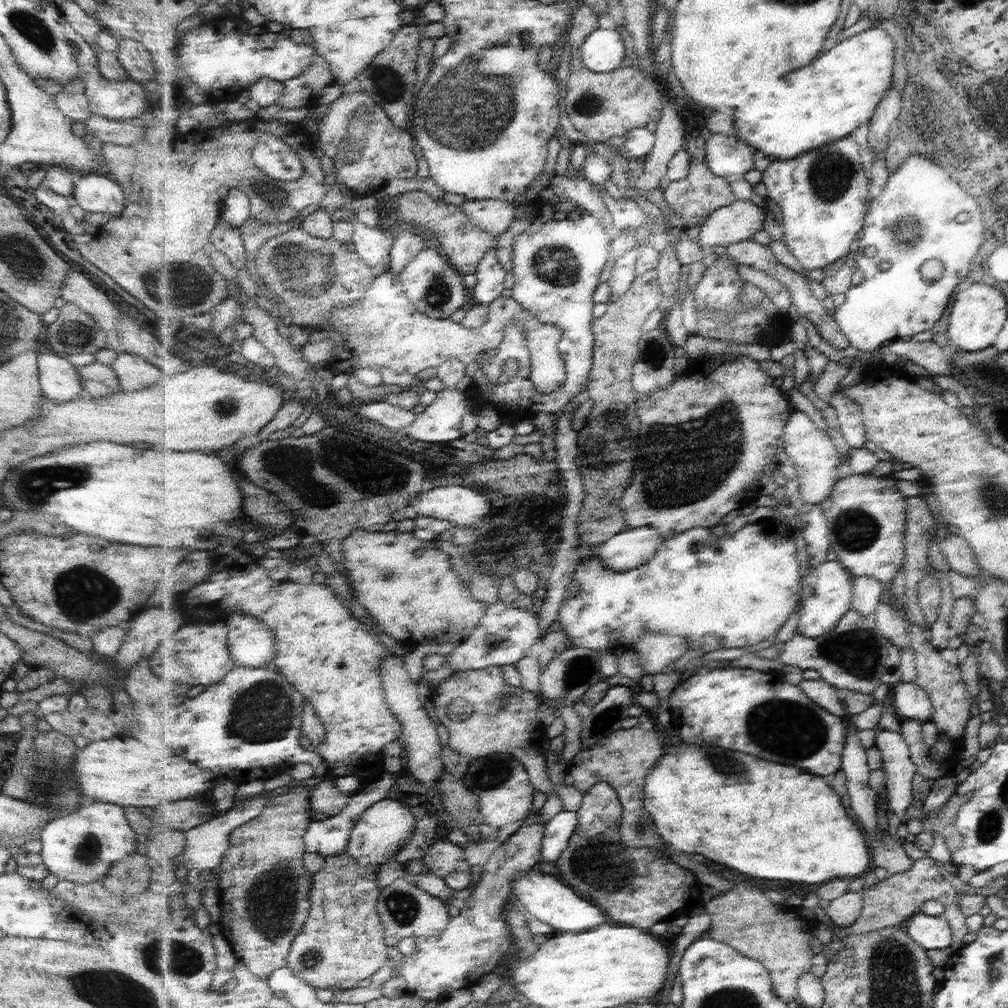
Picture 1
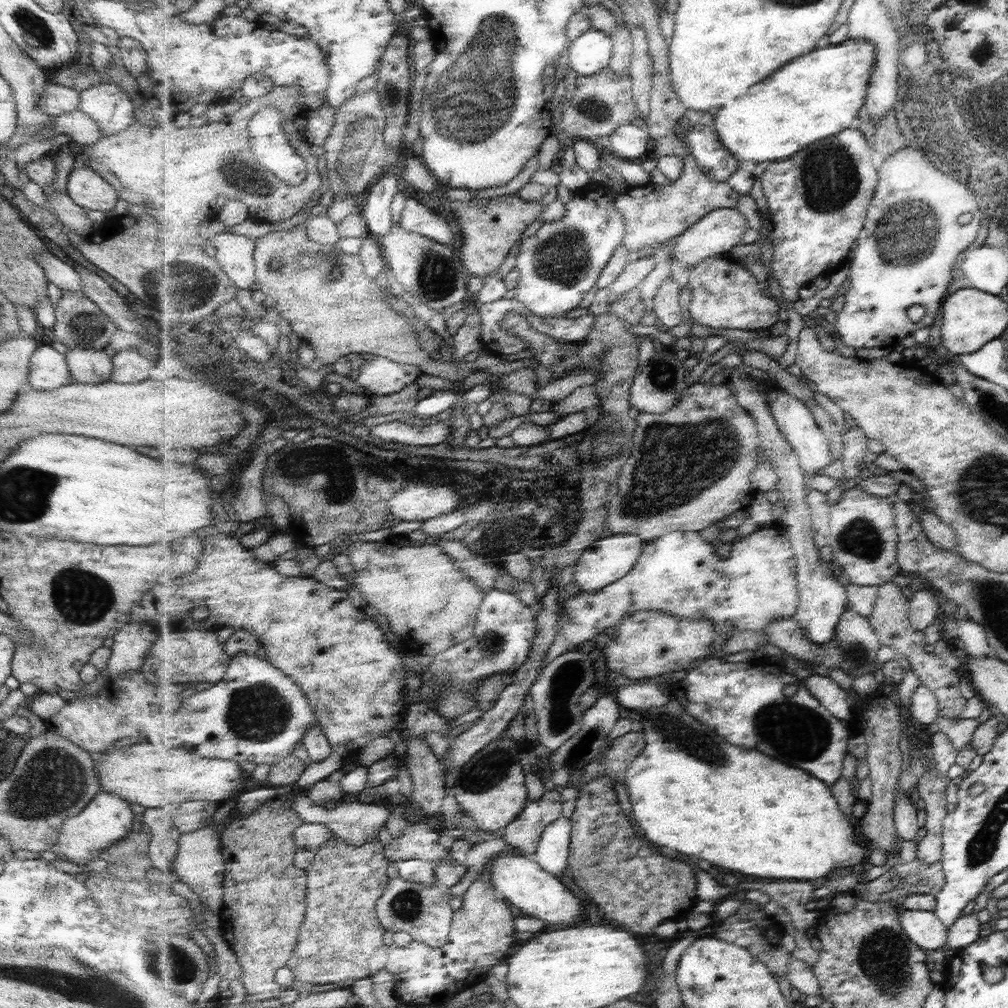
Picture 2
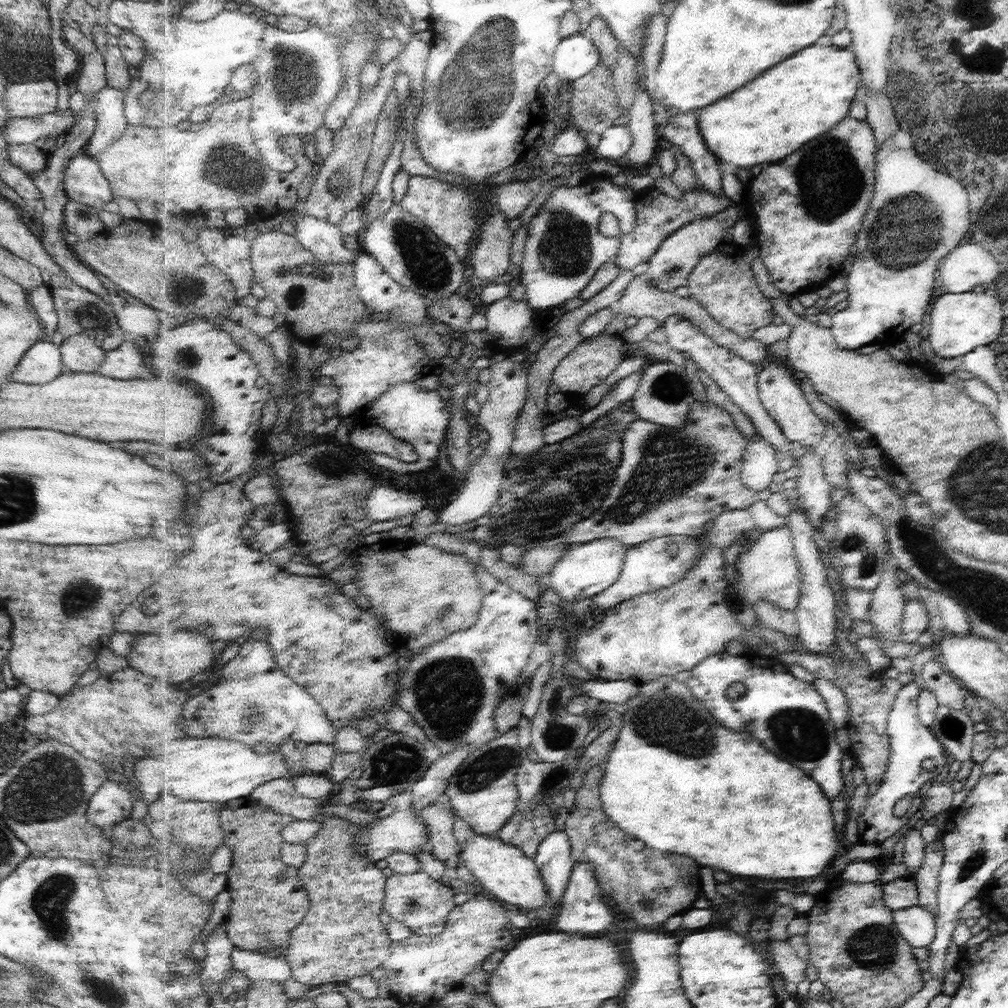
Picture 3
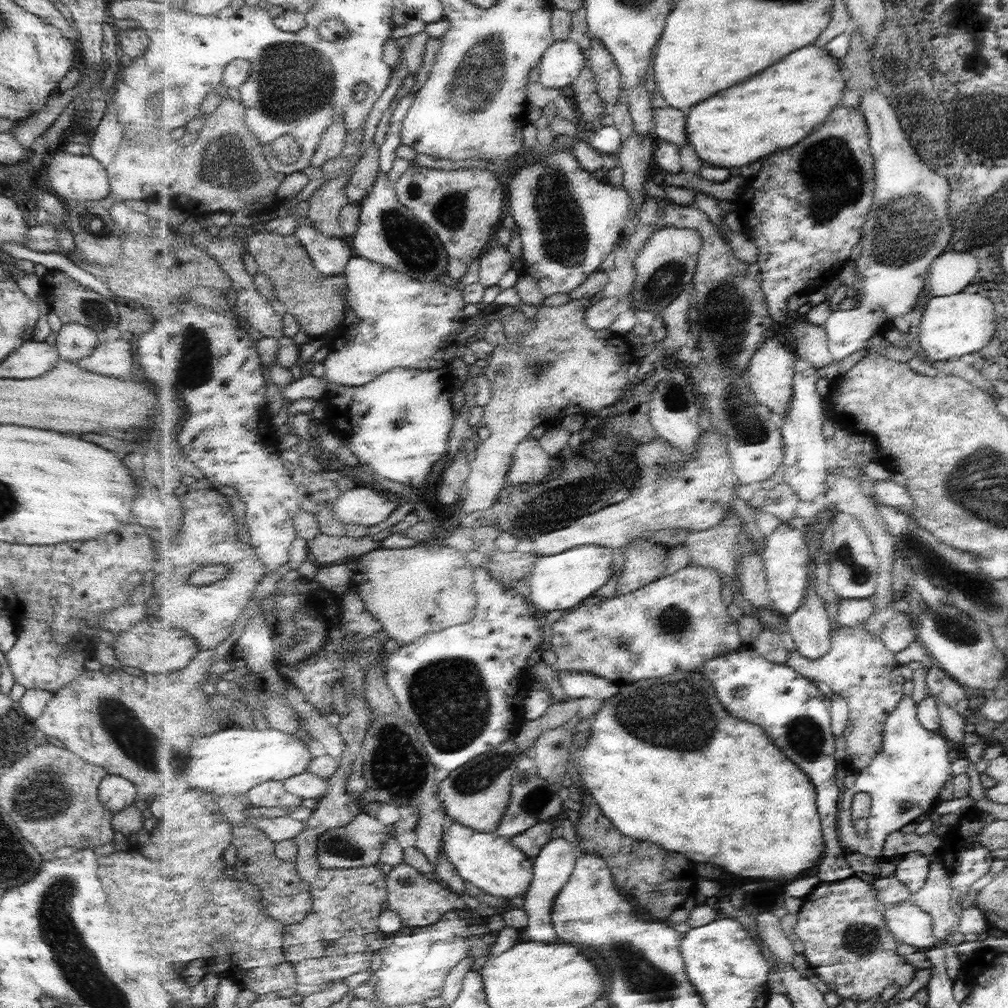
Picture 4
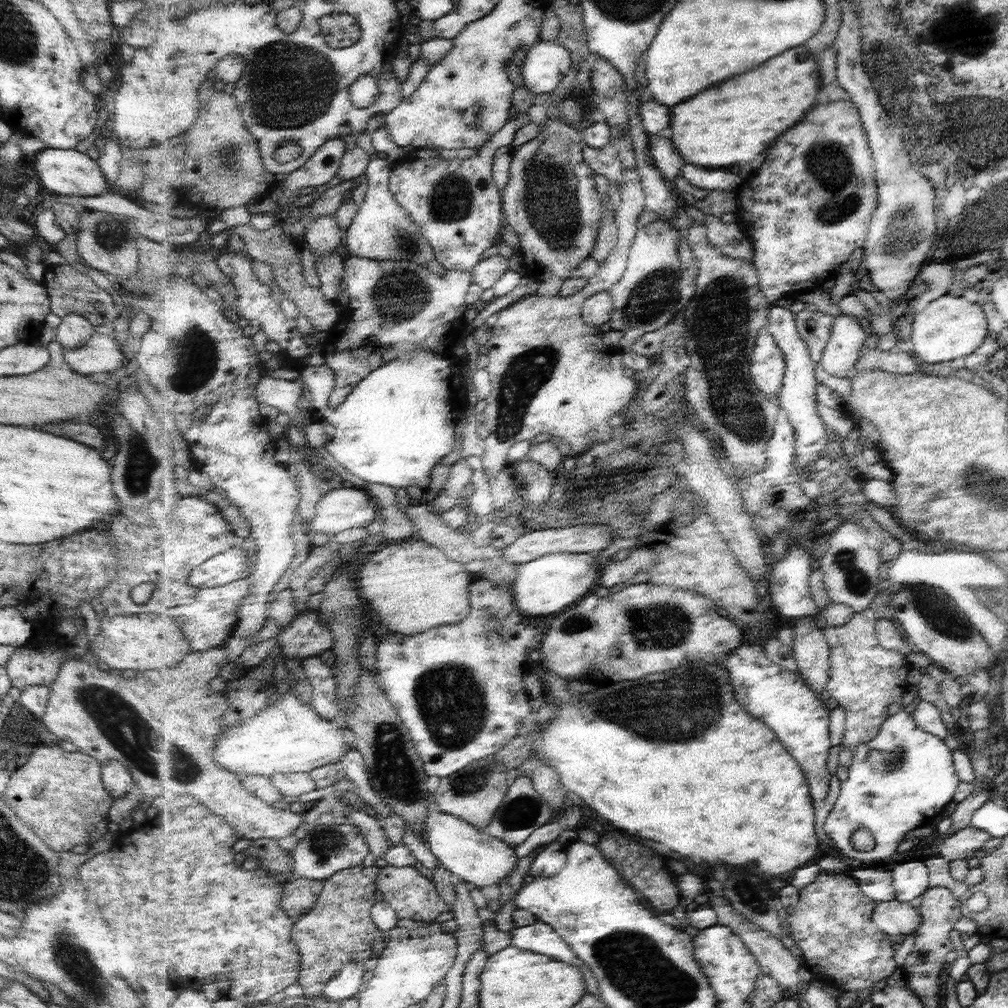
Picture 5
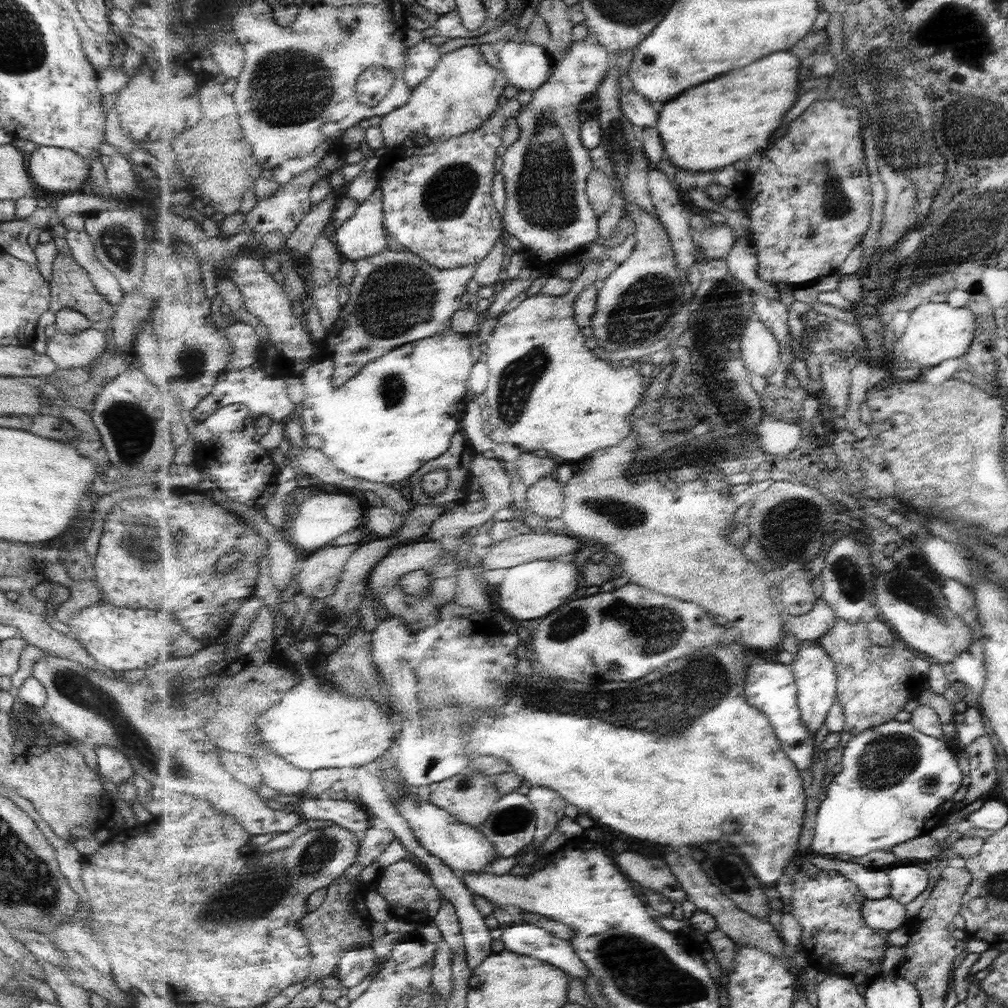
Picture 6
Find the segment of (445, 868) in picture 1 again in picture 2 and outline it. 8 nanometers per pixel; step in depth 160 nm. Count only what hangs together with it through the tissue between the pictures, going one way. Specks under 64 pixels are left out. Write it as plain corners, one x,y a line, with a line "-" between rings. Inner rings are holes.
408,824
408,828
389,845
383,854
391,863
400,861
423,860
439,863
450,858
450,850
441,846
439,832
427,824

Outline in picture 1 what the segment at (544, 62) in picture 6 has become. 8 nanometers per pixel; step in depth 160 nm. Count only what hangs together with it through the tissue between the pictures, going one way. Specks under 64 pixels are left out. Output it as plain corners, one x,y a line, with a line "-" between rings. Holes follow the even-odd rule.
598,28
581,46
586,67
593,72
613,72
623,67
625,58
625,33
615,29

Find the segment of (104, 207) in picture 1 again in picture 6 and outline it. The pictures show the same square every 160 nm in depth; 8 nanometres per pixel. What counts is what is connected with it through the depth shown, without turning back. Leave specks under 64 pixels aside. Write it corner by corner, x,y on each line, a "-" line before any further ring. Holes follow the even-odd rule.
50,146
36,147
25,156
31,180
45,190
60,195
87,188
89,166
76,152

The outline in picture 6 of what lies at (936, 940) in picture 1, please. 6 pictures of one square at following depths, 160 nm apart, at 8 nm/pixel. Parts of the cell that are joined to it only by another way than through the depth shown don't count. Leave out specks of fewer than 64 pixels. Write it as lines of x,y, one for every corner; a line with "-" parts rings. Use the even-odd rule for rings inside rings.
893,897
883,900
866,898
862,911
868,926
884,933
905,927
908,920
905,904

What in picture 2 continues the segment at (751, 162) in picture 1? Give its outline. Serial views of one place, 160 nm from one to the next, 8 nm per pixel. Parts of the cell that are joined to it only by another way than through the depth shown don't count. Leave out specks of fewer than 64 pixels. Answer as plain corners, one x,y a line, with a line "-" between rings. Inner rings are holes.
695,124
682,135
687,147
706,173
725,182
740,167
740,160
725,148
714,126

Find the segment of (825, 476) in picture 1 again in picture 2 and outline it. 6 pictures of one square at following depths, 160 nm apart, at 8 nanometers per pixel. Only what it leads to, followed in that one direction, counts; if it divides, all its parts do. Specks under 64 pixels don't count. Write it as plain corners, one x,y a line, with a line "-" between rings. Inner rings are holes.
774,384
772,387
776,387
776,389
773,390
771,400
767,401
767,405
771,408
771,414
773,414
775,422
779,425
779,432
782,432
785,441
791,444
793,452
798,456
798,465
801,470
804,471
804,477
815,476
815,471
819,471
819,469
831,464
831,450
829,450
829,444
827,443
827,436
823,435
823,430
819,428
819,423
816,421
815,415
802,400
797,399
795,396
791,395
791,393
787,393
787,391
777,389
777,386

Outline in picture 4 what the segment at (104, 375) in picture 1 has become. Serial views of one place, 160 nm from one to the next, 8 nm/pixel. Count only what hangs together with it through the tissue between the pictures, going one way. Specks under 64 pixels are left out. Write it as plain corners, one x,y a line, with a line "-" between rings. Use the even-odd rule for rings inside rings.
61,324
55,334
54,348
58,358
75,363
93,353
98,342
97,334
81,324

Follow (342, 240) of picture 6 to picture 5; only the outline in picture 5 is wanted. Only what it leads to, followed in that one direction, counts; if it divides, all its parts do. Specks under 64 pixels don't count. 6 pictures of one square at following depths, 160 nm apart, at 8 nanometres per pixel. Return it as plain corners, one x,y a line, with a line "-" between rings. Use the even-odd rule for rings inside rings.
377,152
371,157
365,174
369,183
365,200
360,204
357,216
346,231
343,251
346,256
351,257
358,256
371,260
408,260
426,267
431,260
436,260
436,250
422,233
420,226
393,194
390,188
393,165

